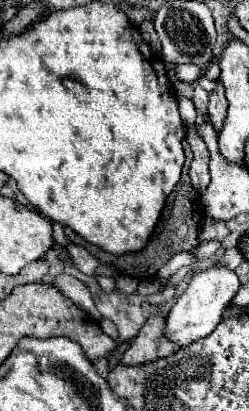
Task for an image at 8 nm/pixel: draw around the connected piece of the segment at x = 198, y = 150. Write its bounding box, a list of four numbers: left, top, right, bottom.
[187,131,211,193]

